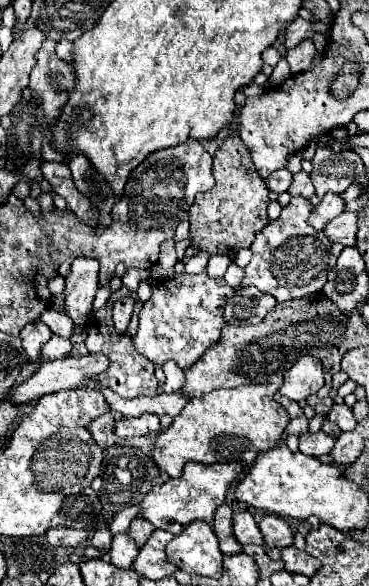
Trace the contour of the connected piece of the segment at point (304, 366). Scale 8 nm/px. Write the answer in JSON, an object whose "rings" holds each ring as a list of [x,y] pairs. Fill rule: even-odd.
{"rings":[[[300,357],[286,373],[284,373],[284,385],[280,387],[280,393],[286,395],[292,401],[306,399],[314,395],[320,387],[324,387],[324,377],[322,377],[322,363],[312,357]]]}

